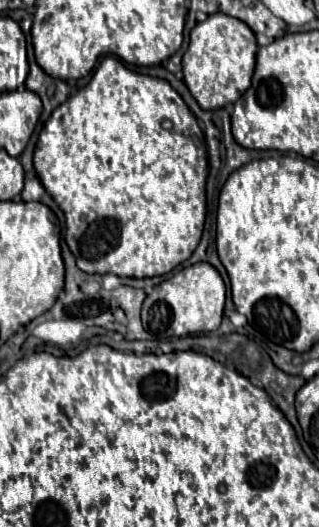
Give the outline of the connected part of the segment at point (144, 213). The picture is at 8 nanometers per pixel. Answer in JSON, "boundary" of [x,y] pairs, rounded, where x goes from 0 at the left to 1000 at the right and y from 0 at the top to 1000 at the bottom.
{"boundary":[[[326,106],[282,159],[245,171],[232,182],[219,182],[201,197],[188,197],[163,213],[163,220],[150,224],[144,239],[132,243],[119,258],[119,273],[107,288],[107,319],[132,353],[182,383],[182,391],[194,395],[207,410],[207,463],[238,486],[238,501],[257,516],[276,516],[276,520],[351,516],[364,524],[420,524],[420,528],[508,524],[545,512],[577,493],[589,493],[627,459],[627,448],[639,436],[639,414],[646,414],[646,338],[652,338],[652,288],[646,288],[639,250],[627,247],[614,220],[596,213],[571,182],[520,152],[433,140],[395,129],[364,106]]]}

